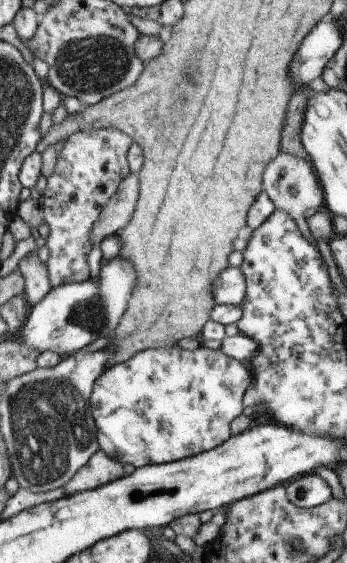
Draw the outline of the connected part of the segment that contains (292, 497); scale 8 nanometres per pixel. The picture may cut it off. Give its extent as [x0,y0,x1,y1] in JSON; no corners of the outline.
[284,472,331,507]

